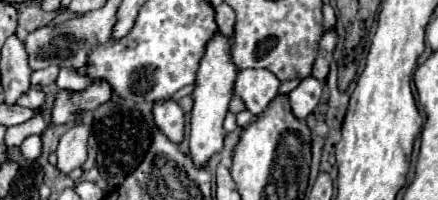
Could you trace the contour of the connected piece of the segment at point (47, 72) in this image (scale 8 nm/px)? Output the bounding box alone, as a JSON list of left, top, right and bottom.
[32,66,60,86]

